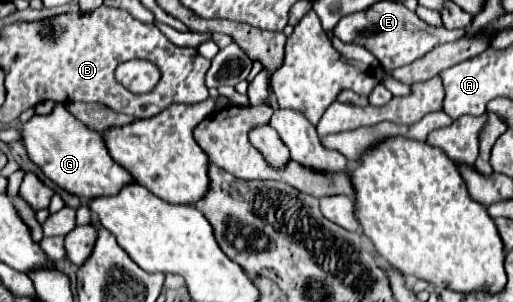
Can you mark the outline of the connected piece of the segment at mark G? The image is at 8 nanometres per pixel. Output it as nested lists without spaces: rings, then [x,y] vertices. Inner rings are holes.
[[[57,104],[51,114],[33,116],[21,126],[21,134],[29,158],[41,166],[43,174],[79,198],[93,200],[101,196],[117,196],[123,186],[135,182],[131,174],[109,156],[103,136],[77,122],[63,104]]]

